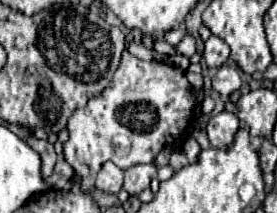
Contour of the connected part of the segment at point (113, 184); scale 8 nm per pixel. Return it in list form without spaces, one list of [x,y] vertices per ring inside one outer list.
[[[106,161],[96,177],[96,189],[108,191],[108,193],[118,193],[122,189],[122,179],[124,179],[124,171],[120,167],[116,167],[114,163]]]

